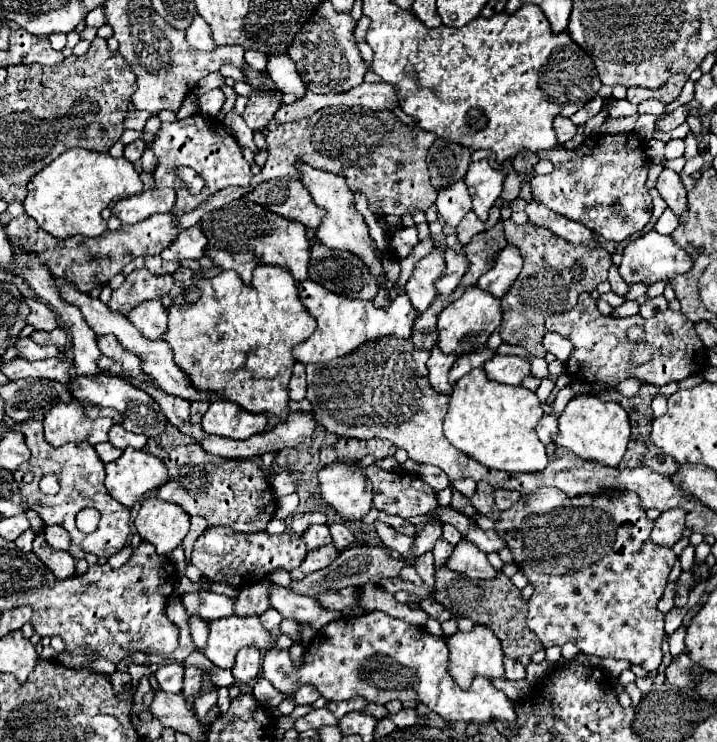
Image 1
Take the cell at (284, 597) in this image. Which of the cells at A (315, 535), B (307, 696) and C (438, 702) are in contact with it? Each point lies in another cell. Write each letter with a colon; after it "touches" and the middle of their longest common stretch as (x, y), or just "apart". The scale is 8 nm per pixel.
A: apart
B: apart
C: touches (330, 623)

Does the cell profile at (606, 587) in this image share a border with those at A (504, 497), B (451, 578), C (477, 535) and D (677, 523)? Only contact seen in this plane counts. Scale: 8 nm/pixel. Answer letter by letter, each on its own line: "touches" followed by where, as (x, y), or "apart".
A: touches (512, 505)
B: touches (530, 627)
C: touches (501, 536)
D: touches (654, 542)

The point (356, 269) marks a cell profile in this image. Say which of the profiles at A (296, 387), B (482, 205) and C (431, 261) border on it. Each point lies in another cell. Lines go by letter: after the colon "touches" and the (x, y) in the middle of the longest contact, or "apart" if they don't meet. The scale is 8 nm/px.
A: apart
B: apart
C: apart

